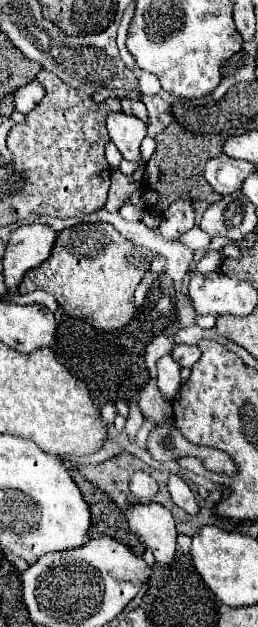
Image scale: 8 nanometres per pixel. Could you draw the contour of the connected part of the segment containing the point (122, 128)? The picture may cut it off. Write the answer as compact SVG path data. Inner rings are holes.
M123 111L109 113L107 131L111 135L111 141L117 145L125 159L139 159L139 145L147 135L147 125L141 119L135 119L135 115L127 115Z

